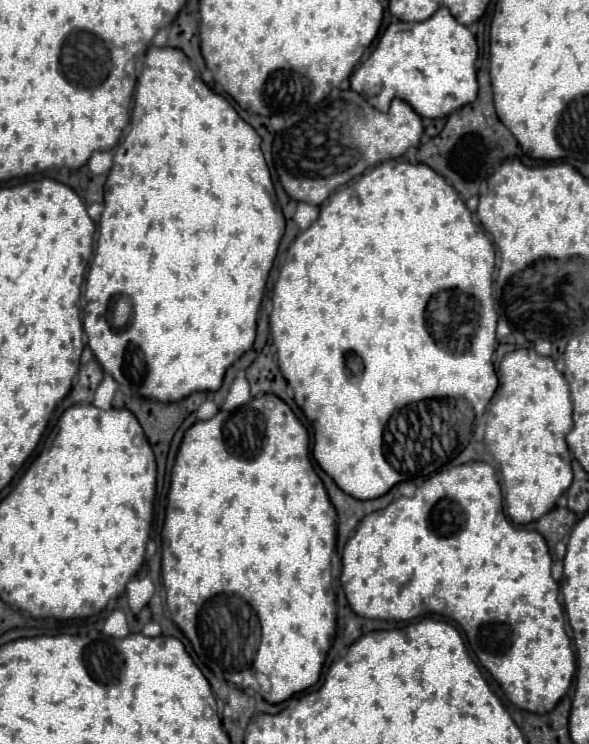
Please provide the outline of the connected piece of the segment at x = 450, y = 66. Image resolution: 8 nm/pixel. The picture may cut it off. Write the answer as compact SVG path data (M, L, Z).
M442 6L424 22L392 22L368 60L350 76L350 88L380 112L388 110L392 98L400 98L422 118L442 118L476 98L476 58L478 46L472 32Z

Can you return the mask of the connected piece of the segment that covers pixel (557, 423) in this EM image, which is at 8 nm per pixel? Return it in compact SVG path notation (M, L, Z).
M520 348L508 352L498 371L499 386L496 396L486 410L486 434L484 444L500 466L506 488L506 510L514 524L526 524L538 520L550 512L562 492L572 484L570 452L566 446L566 434L572 430L572 400L570 388L564 376L556 370L550 356L538 356L532 348Z

